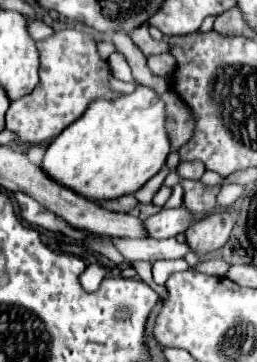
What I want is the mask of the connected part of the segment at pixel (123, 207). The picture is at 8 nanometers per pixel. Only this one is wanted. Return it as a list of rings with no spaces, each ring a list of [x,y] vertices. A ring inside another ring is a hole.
[[[126,194],[126,196],[120,196],[108,204],[104,204],[104,208],[110,208],[110,210],[116,210],[116,212],[130,212],[132,208],[136,208],[136,198],[132,194]]]

